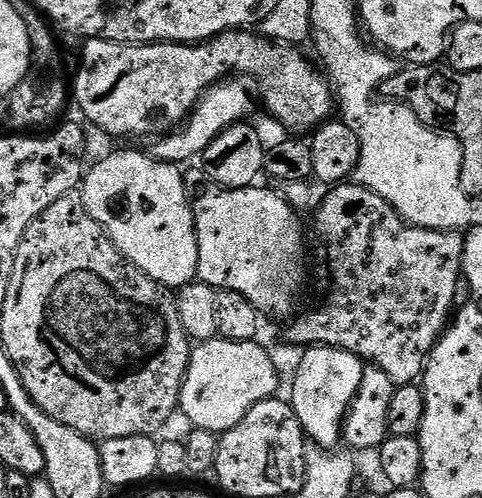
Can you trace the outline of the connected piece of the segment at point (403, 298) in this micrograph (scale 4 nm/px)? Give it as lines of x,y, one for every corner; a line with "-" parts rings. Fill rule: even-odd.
339,183
327,193
330,194
323,199
322,206
318,209
318,233
322,236
323,243
326,244
327,259
334,264
334,286
331,287
326,302
319,309
310,309
307,313
302,314
299,312
289,322
291,325
286,337
292,344
302,345
301,347
327,345
348,351
359,357
367,366
387,373
393,379
395,386
417,382
424,368
424,362
430,350
434,348
435,341
446,332
452,320
452,310
455,308
454,292
458,289
458,281
460,282
463,234
454,229
425,229
419,225
408,225
403,221
402,216
394,210
392,203
388,203
380,195
376,195
370,189
366,189
357,183

